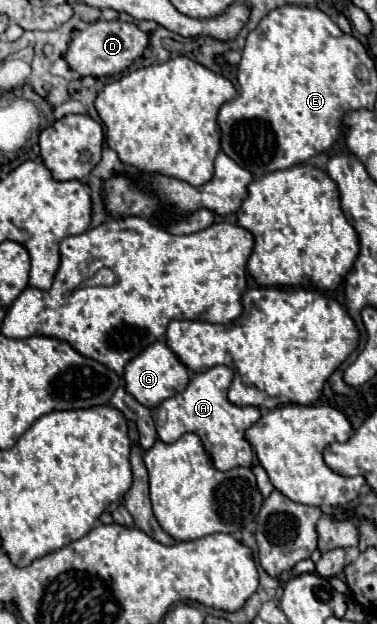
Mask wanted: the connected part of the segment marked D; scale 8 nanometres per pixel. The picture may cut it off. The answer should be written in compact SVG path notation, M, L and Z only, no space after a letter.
M98 20L74 34L64 58L70 70L78 72L80 76L104 78L104 76L114 76L124 72L136 58L144 54L146 48L148 48L148 34L142 32L136 24L122 22L122 20L112 20L112 22Z

